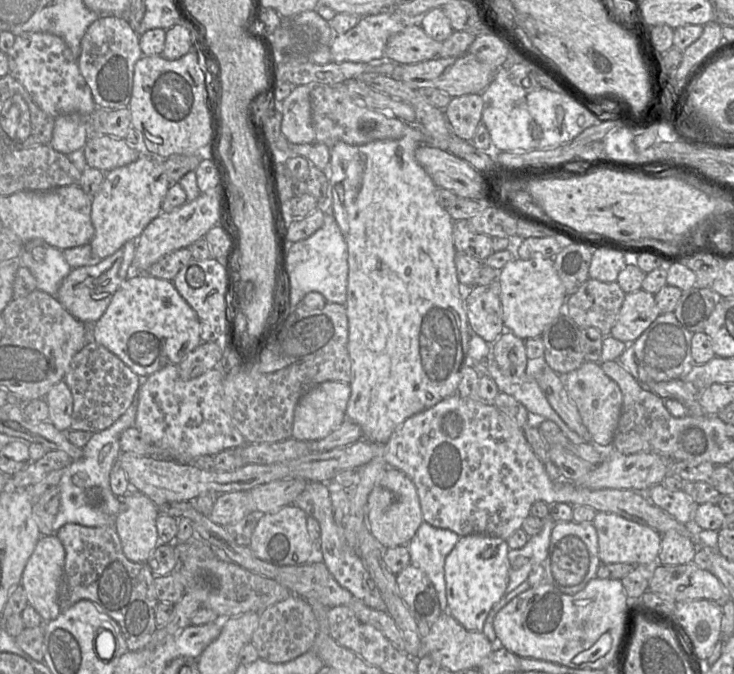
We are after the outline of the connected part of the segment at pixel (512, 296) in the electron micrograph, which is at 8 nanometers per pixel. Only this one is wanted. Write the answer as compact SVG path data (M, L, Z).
M514 258L498 272L503 324L522 340L541 337L544 329L564 310L567 295L552 258Z

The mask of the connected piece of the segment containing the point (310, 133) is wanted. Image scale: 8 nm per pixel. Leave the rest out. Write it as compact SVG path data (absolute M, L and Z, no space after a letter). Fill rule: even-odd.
M316 85L294 87L291 94L282 102L282 134L291 144L311 144L316 141L312 121L310 93Z

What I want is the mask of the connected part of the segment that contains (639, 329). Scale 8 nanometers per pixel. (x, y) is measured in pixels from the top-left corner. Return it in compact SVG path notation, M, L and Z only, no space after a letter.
M643 289L625 293L609 336L630 344L638 339L659 315L654 294Z

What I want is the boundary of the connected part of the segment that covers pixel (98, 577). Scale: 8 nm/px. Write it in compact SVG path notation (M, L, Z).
M68 523L62 526L56 535L65 549L65 563L59 591L60 613L80 600L89 600L119 625L129 651L145 648L157 629L155 611L159 603L153 585L154 576L149 565L146 562L135 563L126 558L114 524L86 527Z

